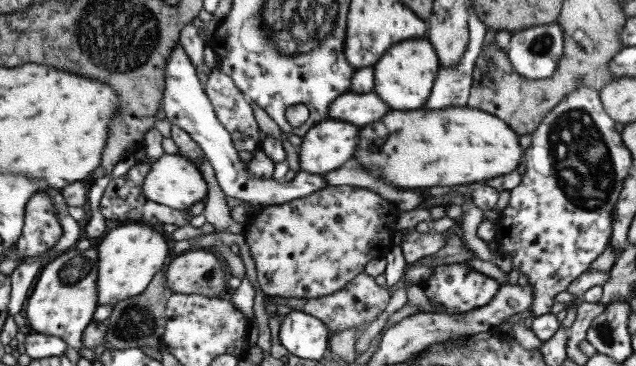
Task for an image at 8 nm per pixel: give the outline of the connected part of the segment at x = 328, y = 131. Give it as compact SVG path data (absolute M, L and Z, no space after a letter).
M326 117L312 124L301 140L297 148L301 171L323 175L353 157L358 127Z

